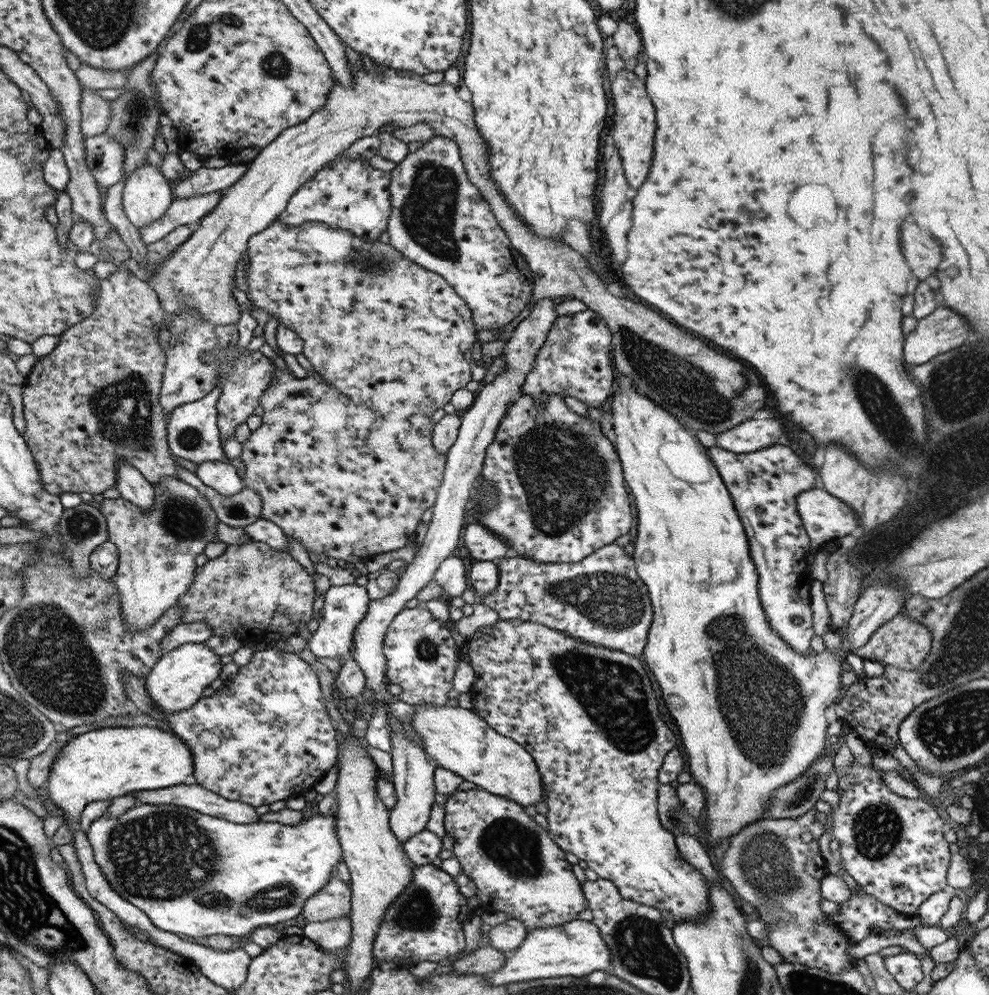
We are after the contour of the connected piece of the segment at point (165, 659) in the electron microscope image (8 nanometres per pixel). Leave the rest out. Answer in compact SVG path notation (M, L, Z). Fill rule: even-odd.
M202 643L184 644L167 654L163 654L144 683L146 692L150 694L148 695L150 702L158 710L166 712L165 714L180 712L196 705L198 698L202 696L202 690L208 688L208 684L218 678L223 666L220 664L220 658Z

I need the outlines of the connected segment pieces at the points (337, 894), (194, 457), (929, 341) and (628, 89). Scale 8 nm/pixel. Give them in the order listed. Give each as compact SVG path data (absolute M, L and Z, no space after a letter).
M336 874L330 876L328 884L305 902L301 910L308 922L322 922L351 915L350 886Z
M214 388L206 397L178 406L170 413L169 443L174 455L191 460L197 465L206 461L226 460L220 428L217 426L217 402L220 393L220 388Z
M948 306L936 307L905 336L903 361L924 364L938 354L944 354L970 340L972 328L968 320Z
M622 69L611 81L612 104L614 105L614 124L610 128L610 135L614 146L618 148L624 175L629 186L638 188L646 180L646 174L650 172L652 162L652 142L656 132L656 120L654 120L654 106L648 98L645 81L640 79L634 71Z

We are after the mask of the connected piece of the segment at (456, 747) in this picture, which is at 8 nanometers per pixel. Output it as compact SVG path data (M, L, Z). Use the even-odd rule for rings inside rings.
M426 703L426 705L416 705L415 708L416 711L411 715L411 728L422 738L425 753L438 764L438 767L446 768L446 770L458 774L463 780L473 782L482 790L506 797L524 807L536 806L536 803L540 801L546 802L538 766L536 766L532 754L518 745L518 742L498 734L478 714L470 709L464 709L460 705L438 706Z

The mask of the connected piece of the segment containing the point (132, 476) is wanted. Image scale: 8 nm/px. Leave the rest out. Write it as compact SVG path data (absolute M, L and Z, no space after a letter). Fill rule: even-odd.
M124 460L118 464L116 488L124 500L132 502L142 512L150 512L154 508L154 486L137 468Z

